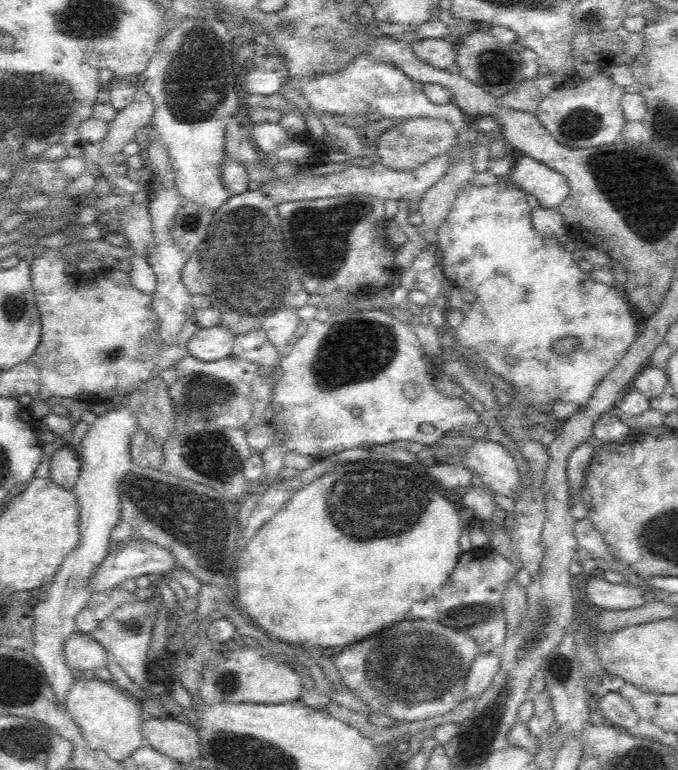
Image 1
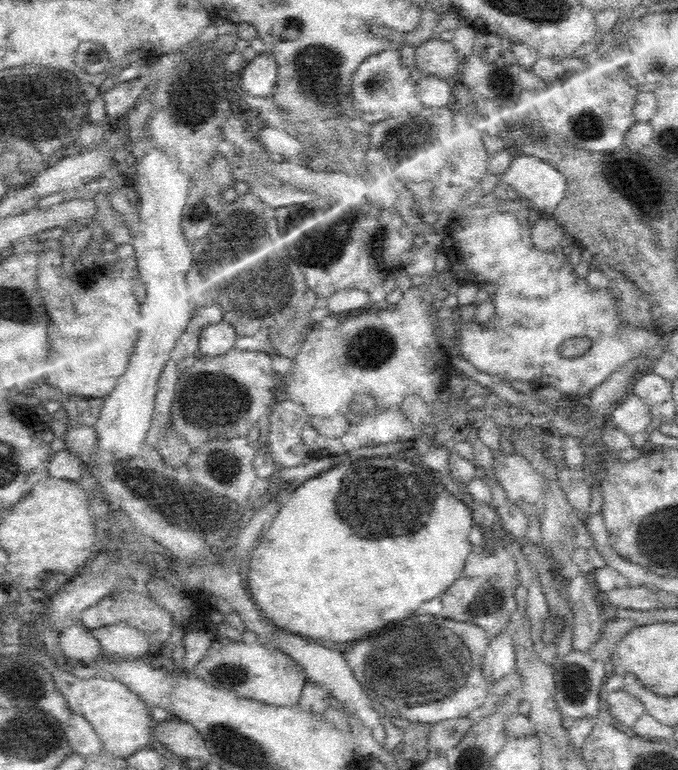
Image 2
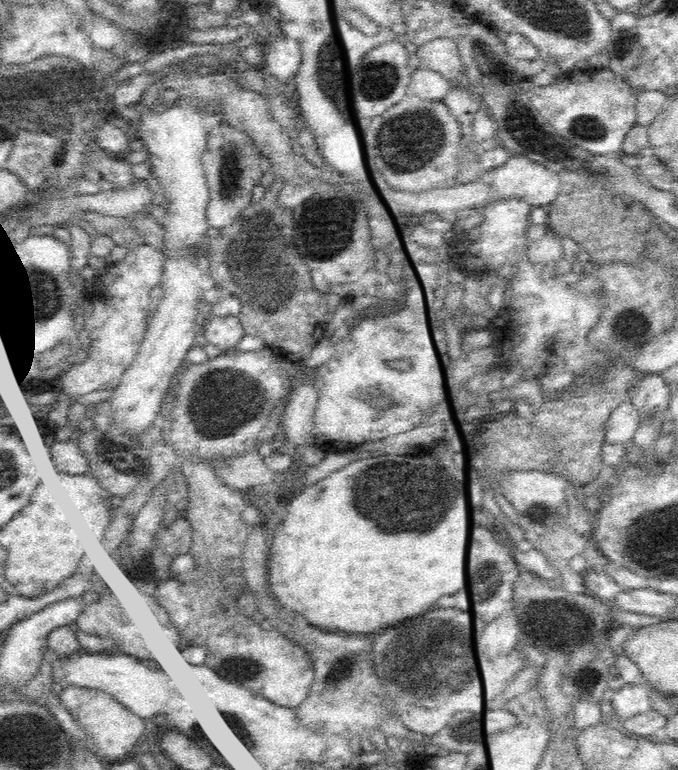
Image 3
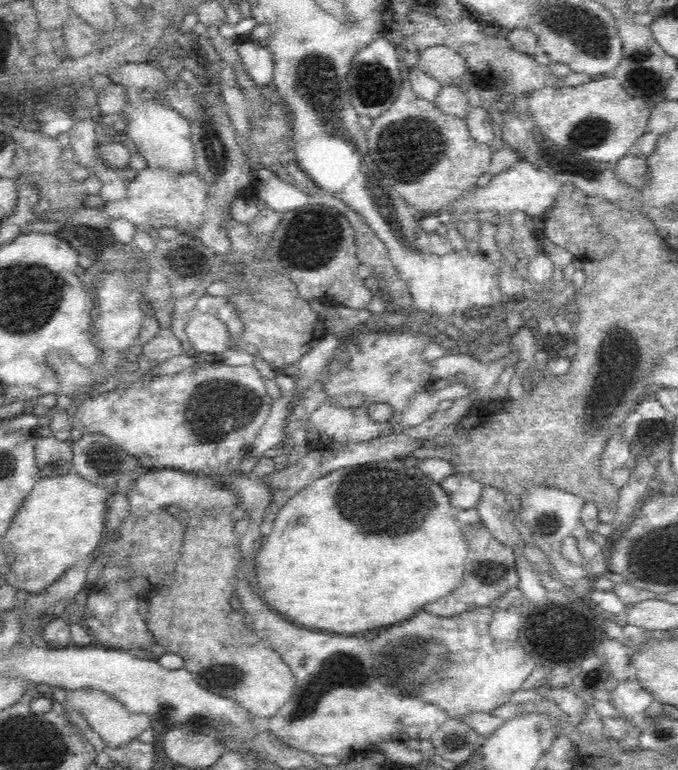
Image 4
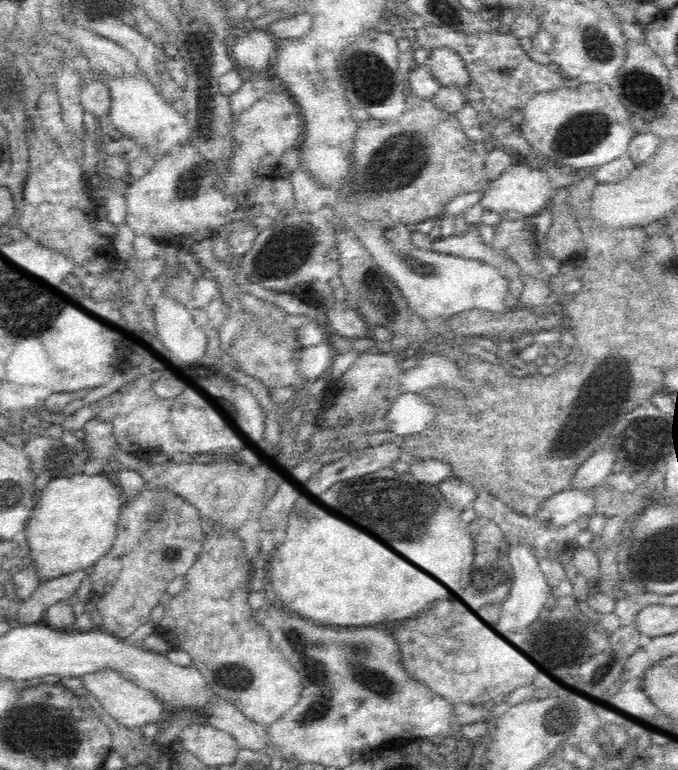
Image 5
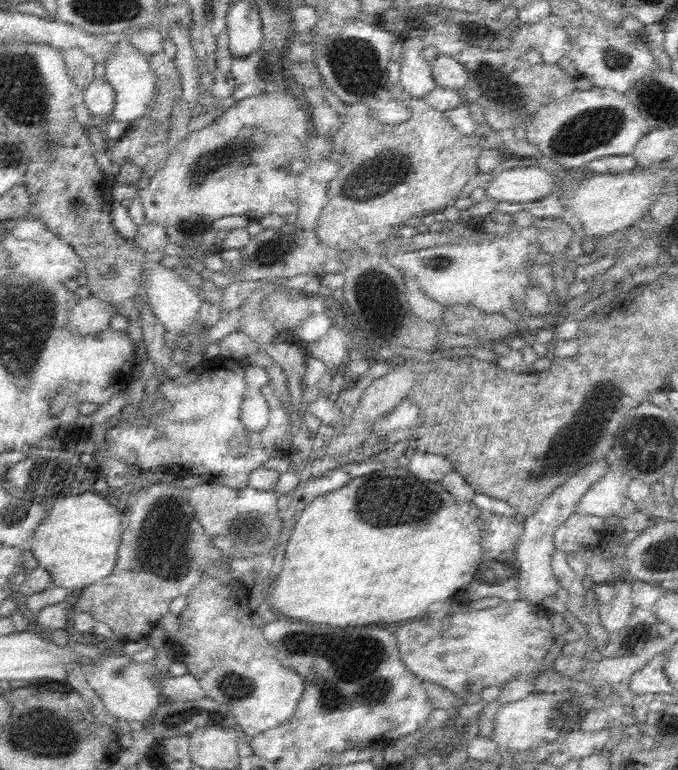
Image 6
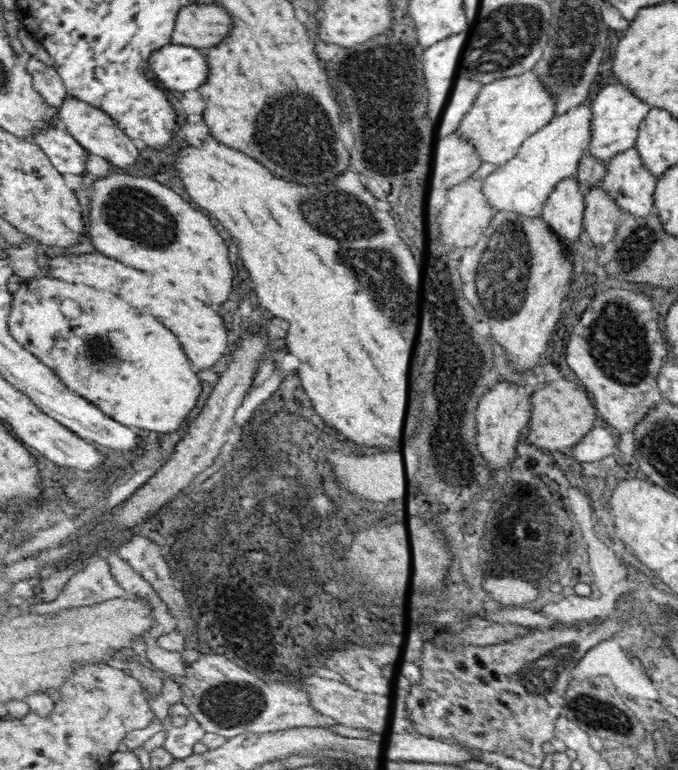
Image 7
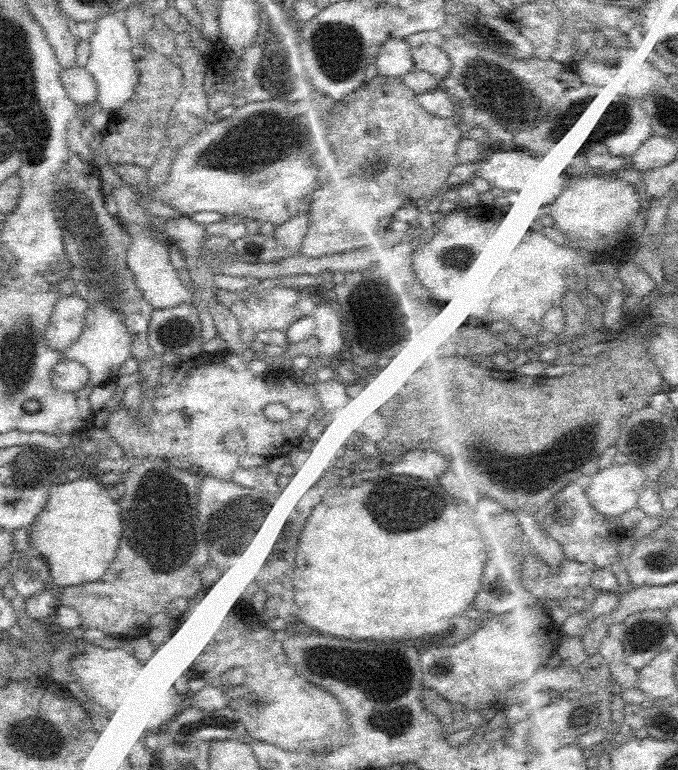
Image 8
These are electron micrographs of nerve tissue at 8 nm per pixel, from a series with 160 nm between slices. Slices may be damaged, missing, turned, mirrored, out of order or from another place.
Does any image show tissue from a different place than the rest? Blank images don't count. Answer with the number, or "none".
7

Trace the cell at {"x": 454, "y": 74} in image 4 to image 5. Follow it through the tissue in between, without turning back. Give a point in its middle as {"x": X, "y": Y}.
{"x": 447, "y": 66}

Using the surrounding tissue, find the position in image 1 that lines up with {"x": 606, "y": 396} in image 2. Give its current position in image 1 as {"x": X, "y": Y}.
{"x": 603, "y": 398}

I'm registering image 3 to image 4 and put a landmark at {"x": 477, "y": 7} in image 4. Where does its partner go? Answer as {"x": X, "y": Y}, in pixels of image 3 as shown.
{"x": 478, "y": 2}

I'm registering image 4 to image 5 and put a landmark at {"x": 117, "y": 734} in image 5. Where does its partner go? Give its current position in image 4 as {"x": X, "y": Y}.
{"x": 106, "y": 745}

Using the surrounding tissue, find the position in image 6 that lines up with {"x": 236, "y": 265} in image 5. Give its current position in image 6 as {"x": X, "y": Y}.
{"x": 242, "y": 256}

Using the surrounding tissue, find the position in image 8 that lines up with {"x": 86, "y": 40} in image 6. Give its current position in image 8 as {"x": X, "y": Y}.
{"x": 72, "y": 29}

